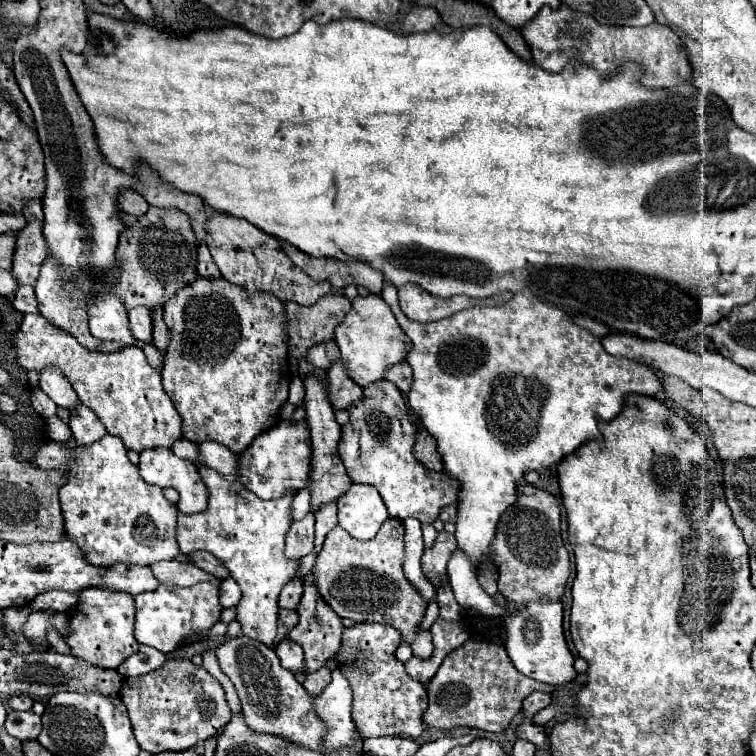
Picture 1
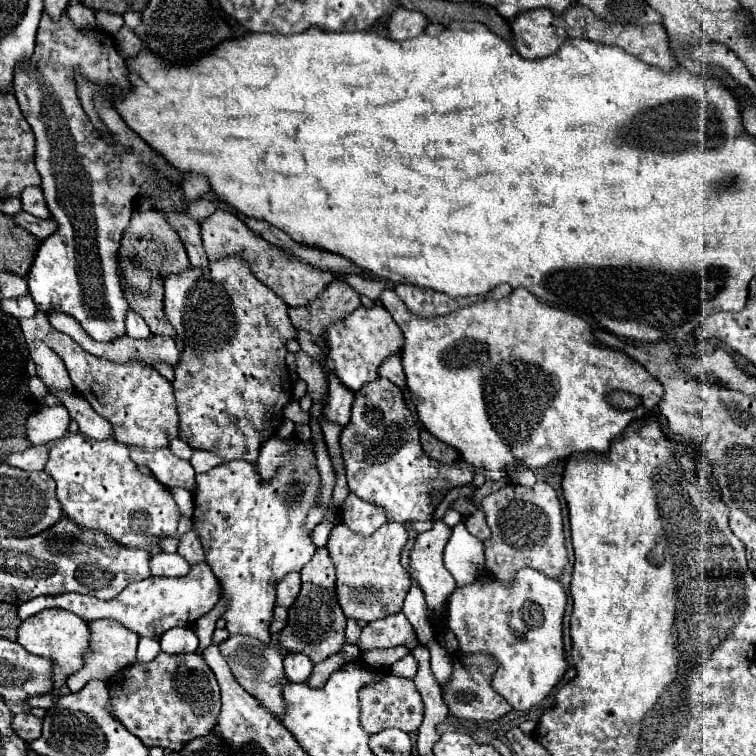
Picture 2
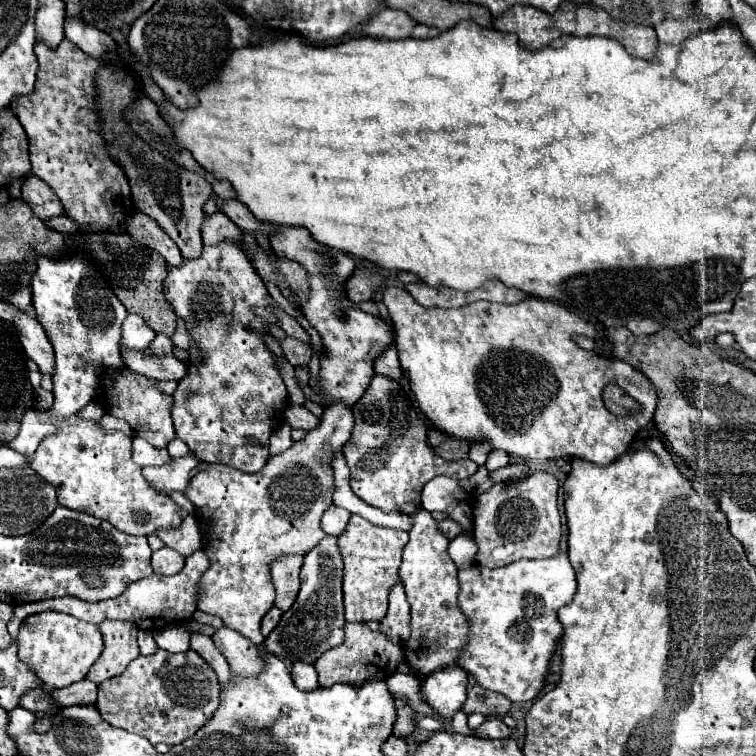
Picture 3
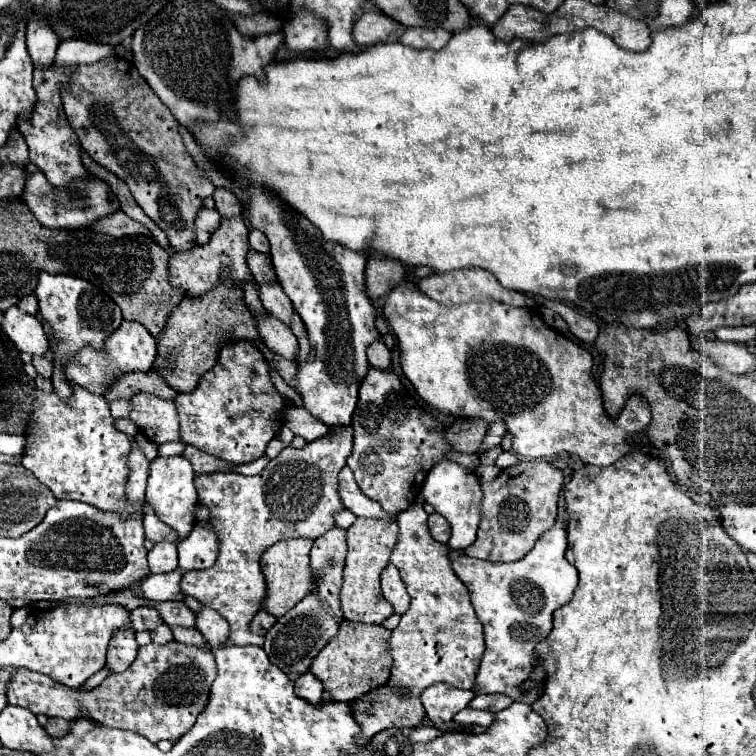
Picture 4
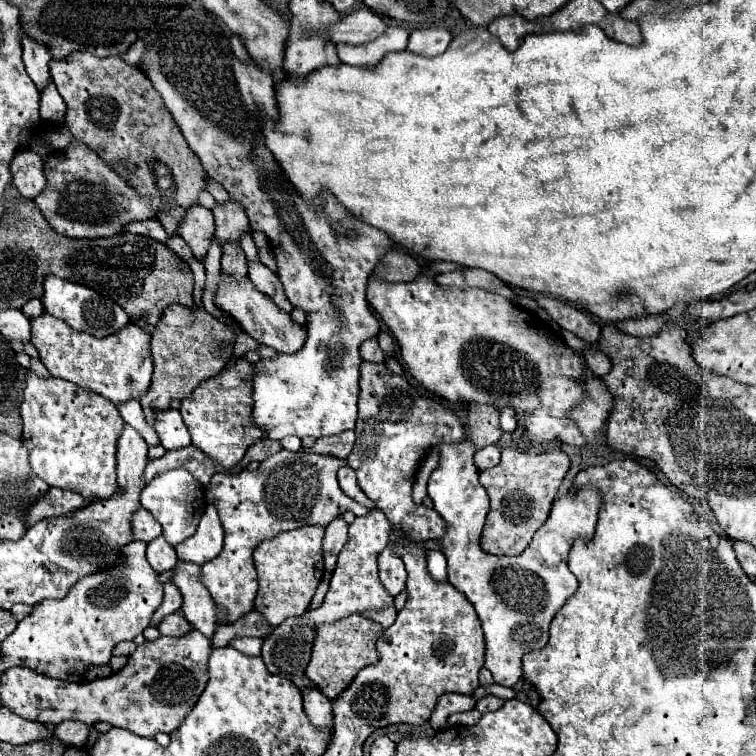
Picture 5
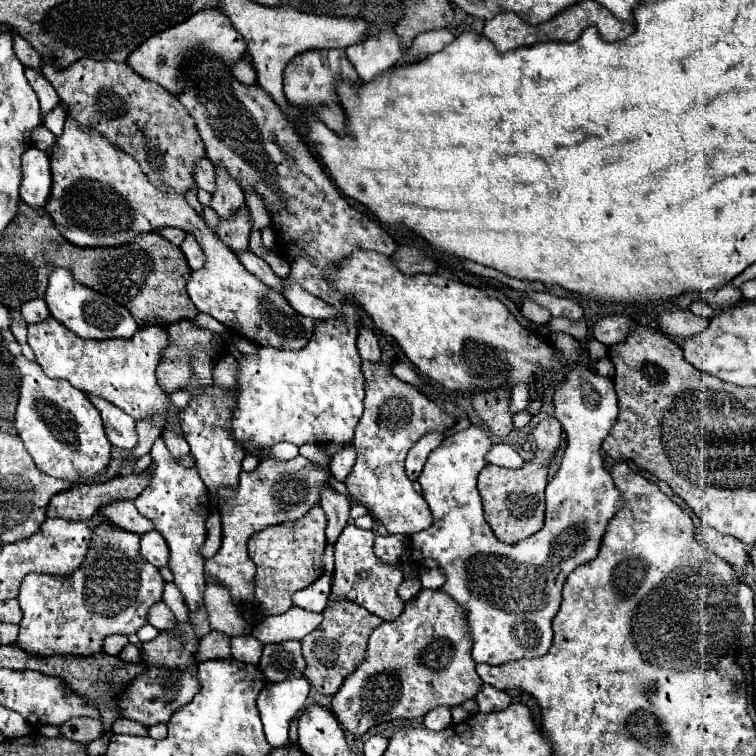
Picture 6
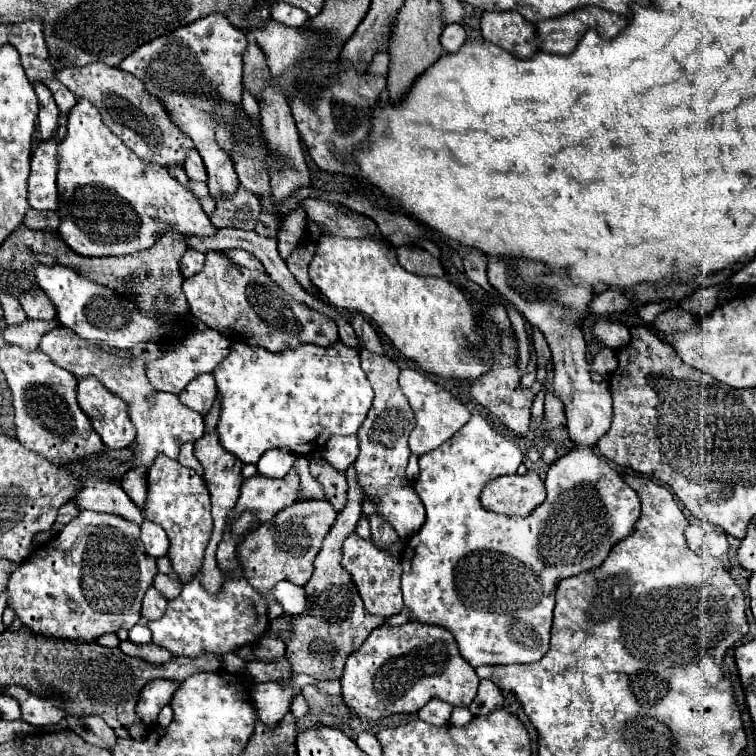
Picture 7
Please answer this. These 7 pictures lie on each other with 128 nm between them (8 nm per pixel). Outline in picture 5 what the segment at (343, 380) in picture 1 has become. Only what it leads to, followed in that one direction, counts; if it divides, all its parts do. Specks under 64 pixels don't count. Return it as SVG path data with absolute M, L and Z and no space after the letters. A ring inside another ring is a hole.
M280 450L278 454L260 462L258 470L244 468L238 474L218 472L212 476L206 498L216 506L224 526L224 548L214 560L202 566L202 580L214 602L226 608L230 624L254 610L258 580L252 552L256 544L276 536L278 532L294 530L306 524L328 526L332 518L346 510L352 510L357 517L370 512L340 490L336 472L342 466L346 466L346 462L332 456L304 450ZM234 638L230 646L236 648L238 652L244 652L246 656L260 656L262 638Z

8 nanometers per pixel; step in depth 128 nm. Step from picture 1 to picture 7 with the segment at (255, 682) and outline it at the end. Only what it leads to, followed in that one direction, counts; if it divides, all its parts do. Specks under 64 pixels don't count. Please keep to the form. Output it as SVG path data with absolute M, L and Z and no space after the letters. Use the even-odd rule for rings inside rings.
M158 460L156 464L152 464L152 472L148 472L146 480L148 480L148 496L146 496L144 516L148 520L154 520L166 530L170 538L168 558L172 562L172 568L180 576L180 582L190 580L202 566L204 548L212 532L210 492L196 472L184 468L176 460L168 460L168 462Z

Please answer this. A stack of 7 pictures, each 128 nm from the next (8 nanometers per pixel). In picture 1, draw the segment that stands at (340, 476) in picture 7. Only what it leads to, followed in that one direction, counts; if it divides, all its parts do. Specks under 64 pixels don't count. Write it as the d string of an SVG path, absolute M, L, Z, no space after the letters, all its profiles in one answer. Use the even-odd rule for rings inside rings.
M312 572L304 576L304 594L302 600L296 608L300 620L298 624L288 632L288 640L296 642L302 646L304 650L304 658L306 658L306 672L314 672L316 668L322 668L326 664L328 658L336 656L340 646L342 646L342 632L344 632L344 624L342 618L326 604L326 600L320 596L318 586L314 584L314 576Z

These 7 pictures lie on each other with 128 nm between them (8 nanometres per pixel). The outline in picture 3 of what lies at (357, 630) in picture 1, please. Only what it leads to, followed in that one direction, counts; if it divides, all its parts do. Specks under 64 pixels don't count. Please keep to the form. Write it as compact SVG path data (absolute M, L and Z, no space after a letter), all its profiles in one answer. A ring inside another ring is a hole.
M396 582L390 588L388 604L390 604L390 608L388 608L388 614L384 616L384 620L380 622L380 632L392 636L392 640L396 640L400 644L400 640L404 640L404 636L408 636L408 620L410 620L410 604L406 600L402 582ZM396 700L396 712L398 712L398 718L396 718L396 724L394 724L394 734L396 736L408 736L412 730L414 730L414 720L416 720L416 712L412 708L408 708L402 700Z

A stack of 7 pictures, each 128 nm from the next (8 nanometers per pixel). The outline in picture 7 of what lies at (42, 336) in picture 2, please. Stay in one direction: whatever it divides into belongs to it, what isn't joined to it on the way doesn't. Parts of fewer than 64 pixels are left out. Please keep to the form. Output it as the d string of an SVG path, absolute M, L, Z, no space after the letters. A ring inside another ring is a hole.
M192 442L182 444L182 448L180 448L180 456L178 456L178 462L180 462L182 466L186 466L186 468L192 468L196 474L200 474L200 476L204 478L204 468L200 466L198 458L194 456L194 444L192 444Z

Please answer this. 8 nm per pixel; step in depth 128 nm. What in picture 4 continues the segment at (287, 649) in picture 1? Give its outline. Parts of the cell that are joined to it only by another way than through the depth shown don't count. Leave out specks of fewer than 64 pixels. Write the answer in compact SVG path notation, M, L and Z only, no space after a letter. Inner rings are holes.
M310 672L302 674L302 676L294 682L294 686L296 686L296 696L304 698L306 702L310 702L310 704L314 704L314 706L320 706L320 704L322 704L322 700L324 700L324 698L322 698L324 688L322 688L320 680L316 680L316 676L312 676Z

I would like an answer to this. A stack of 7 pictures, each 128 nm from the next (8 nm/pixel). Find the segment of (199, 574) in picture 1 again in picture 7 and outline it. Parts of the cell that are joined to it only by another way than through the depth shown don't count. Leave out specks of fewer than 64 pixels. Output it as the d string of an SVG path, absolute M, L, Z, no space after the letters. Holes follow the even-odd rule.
M144 518L140 540L142 540L142 544L144 544L144 548L146 548L146 552L150 556L160 558L160 556L166 556L168 554L168 548L170 548L168 536L166 536L166 532L156 522Z

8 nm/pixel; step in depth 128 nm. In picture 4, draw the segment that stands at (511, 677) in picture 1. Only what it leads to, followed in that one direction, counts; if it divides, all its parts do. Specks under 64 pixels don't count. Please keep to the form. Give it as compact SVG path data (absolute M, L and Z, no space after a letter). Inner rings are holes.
M476 694L476 698L472 700L470 708L476 710L488 710L488 712L500 712L504 708L508 708L514 700L504 696L504 694Z

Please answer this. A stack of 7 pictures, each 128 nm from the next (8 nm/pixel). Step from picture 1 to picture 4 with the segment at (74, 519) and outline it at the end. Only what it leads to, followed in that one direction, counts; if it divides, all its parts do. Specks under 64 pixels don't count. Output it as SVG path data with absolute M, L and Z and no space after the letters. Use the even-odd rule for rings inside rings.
M72 384L70 400L54 390L44 392L36 388L32 398L34 410L26 430L22 466L46 484L58 500L78 500L100 510L114 510L128 516L132 512L132 508L124 504L128 436L114 426L108 400L76 384Z

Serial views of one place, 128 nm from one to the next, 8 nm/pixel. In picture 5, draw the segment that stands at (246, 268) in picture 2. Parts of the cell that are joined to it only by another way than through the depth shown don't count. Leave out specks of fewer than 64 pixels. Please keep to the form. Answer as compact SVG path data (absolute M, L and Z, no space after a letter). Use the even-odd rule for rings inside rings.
M230 198L226 202L218 202L212 208L214 220L216 220L216 238L220 242L224 240L240 240L240 236L250 228L248 216L238 200ZM244 358L230 362L220 374L212 380L206 380L196 388L192 398L184 398L180 406L180 414L184 424L192 436L192 444L202 450L216 466L232 470L238 466L246 448L256 440L264 438L258 428L252 428L250 414L252 414L252 372L254 366Z

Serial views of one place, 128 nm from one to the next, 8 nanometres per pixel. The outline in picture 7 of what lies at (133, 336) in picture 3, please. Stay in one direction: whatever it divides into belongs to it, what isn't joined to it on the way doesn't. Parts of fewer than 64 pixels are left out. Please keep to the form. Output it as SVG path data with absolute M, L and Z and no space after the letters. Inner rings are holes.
M58 326L42 336L40 350L46 352L54 364L72 372L76 378L84 378L88 374L96 376L108 390L118 394L128 404L130 420L136 428L134 460L130 466L132 470L136 468L150 470L158 454L178 458L180 446L184 442L196 442L204 434L204 420L198 412L192 412L188 406L184 406L176 394L152 392L152 386L144 376L144 364L148 360L154 360L156 356L162 356L166 350L164 344L142 344L140 348L116 350L106 344L90 344L82 340L76 332Z

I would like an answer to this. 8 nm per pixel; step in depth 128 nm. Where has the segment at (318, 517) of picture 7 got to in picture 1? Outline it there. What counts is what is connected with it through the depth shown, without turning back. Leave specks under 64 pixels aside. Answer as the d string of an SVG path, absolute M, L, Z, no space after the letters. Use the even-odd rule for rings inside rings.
M294 578L294 580L290 580L290 582L282 588L278 606L280 606L280 608L294 610L294 608L298 606L300 598L302 598L302 578Z

